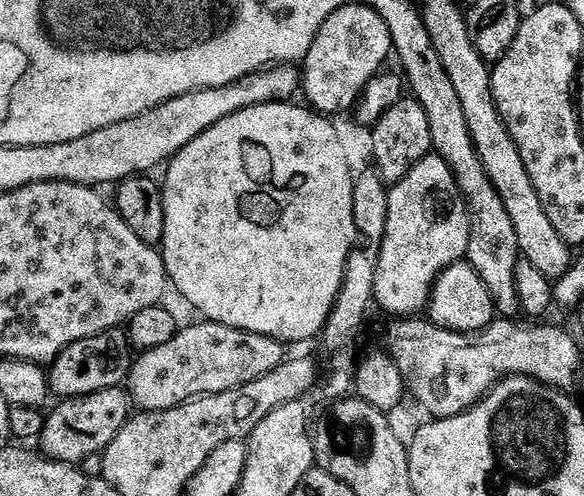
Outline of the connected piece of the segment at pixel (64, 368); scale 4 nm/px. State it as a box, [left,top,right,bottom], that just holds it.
[49,328,133,399]

